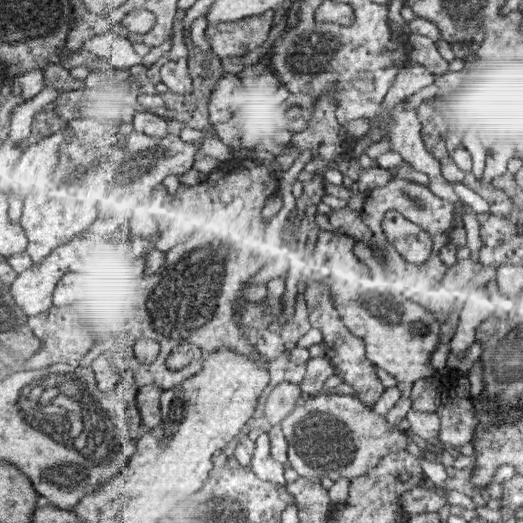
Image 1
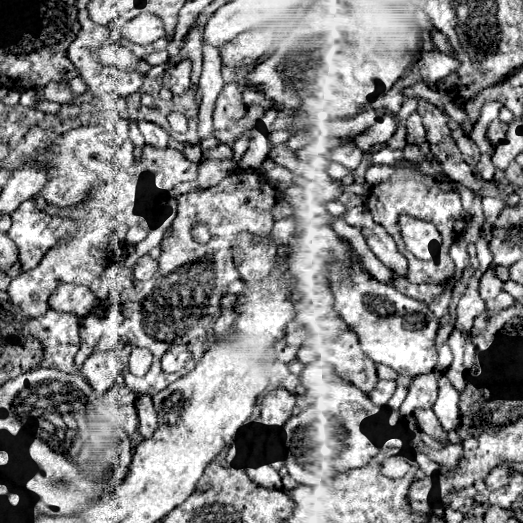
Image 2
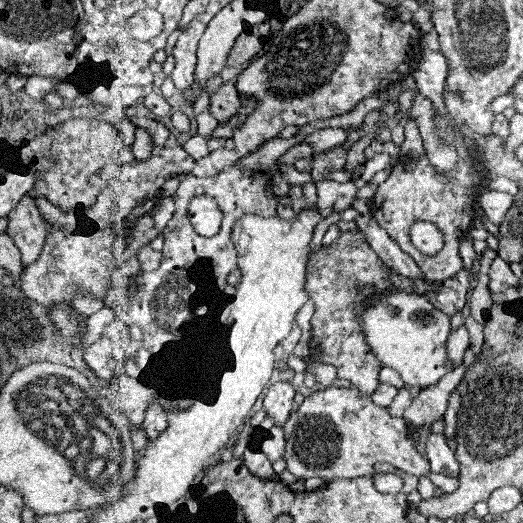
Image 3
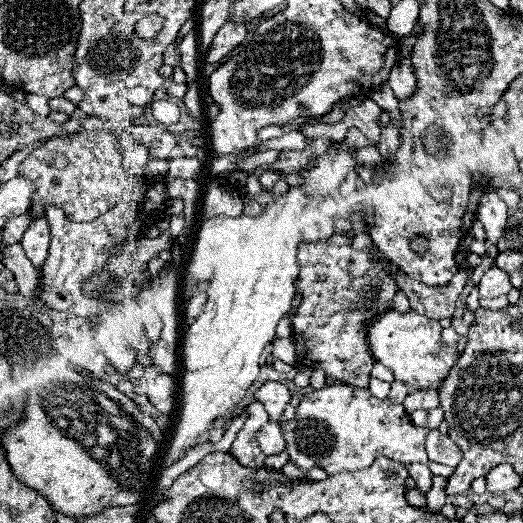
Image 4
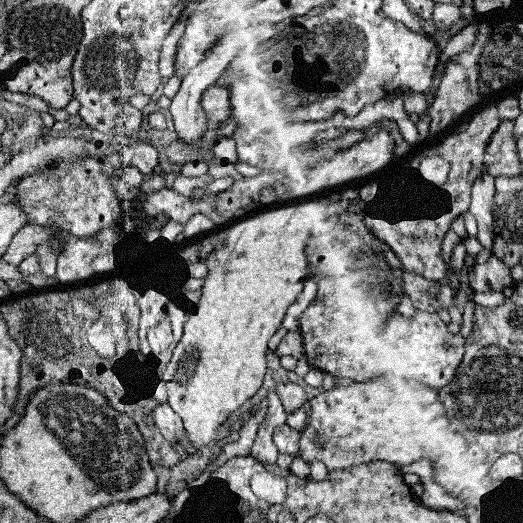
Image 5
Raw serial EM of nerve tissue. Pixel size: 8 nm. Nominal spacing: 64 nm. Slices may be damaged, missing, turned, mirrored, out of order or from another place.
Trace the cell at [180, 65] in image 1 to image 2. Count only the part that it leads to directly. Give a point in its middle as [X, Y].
[177, 81]

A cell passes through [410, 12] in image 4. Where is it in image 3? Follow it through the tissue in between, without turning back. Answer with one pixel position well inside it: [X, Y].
[422, 18]

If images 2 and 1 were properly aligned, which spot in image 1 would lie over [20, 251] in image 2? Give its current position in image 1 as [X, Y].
[27, 246]

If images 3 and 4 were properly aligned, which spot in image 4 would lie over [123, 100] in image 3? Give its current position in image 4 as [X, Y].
[130, 106]

